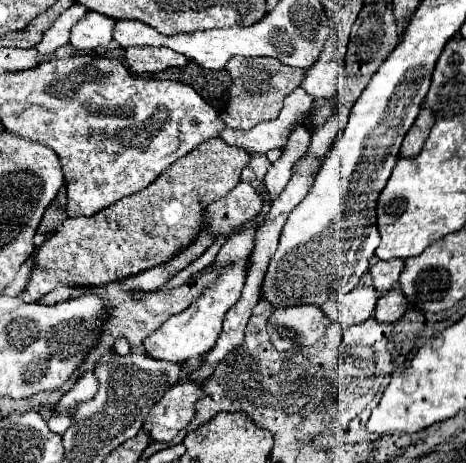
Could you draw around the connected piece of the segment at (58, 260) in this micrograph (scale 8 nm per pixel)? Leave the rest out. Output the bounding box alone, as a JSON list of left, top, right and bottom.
[20,137,250,303]

